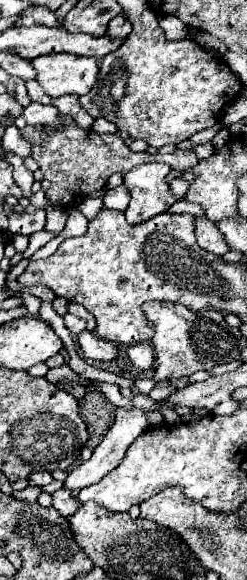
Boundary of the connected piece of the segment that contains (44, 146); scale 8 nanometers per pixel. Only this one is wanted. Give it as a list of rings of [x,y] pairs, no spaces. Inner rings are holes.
[[[59,114],[59,120],[61,120],[59,128],[27,124],[21,130],[21,136],[31,144],[33,160],[39,164],[43,176],[51,182],[47,200],[55,208],[63,208],[63,210],[75,208],[79,204],[77,200],[101,190],[107,184],[111,174],[115,172],[127,174],[131,168],[145,162],[165,162],[171,166],[171,170],[177,172],[187,172],[199,164],[193,150],[175,150],[171,154],[147,154],[147,152],[135,154],[125,146],[119,132],[97,134],[93,130],[83,130],[75,124],[71,116],[63,116],[63,114]]]

